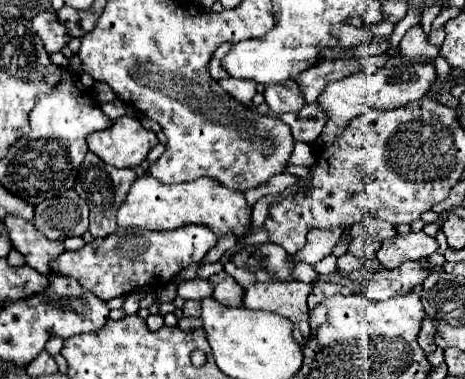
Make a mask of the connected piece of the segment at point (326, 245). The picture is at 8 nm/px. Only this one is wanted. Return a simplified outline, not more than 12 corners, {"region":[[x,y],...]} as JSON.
{"region":[[312,228],[306,246],[292,254],[298,262],[316,264],[332,252],[342,228]]}

